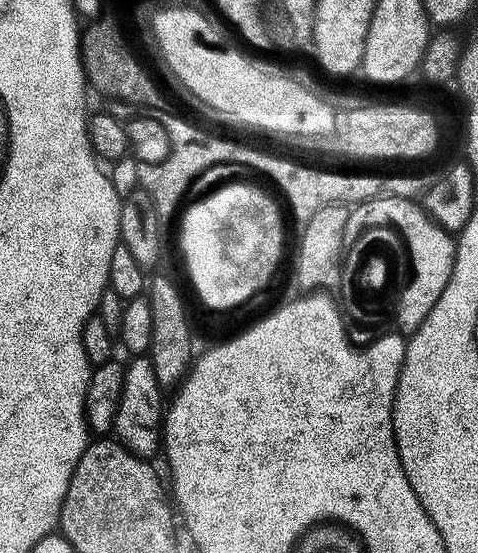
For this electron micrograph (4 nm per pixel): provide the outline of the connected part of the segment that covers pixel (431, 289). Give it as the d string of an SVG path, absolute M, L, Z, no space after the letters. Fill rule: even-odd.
M371 198L349 208L346 230L349 234L360 234L368 228L392 228L398 233L407 249L407 264L411 275L395 300L396 331L412 334L423 326L423 318L431 314L431 306L439 302L439 294L447 290L447 282L453 273L457 257L457 241L454 233L443 230L443 226L429 217L428 212L417 200L407 198Z

